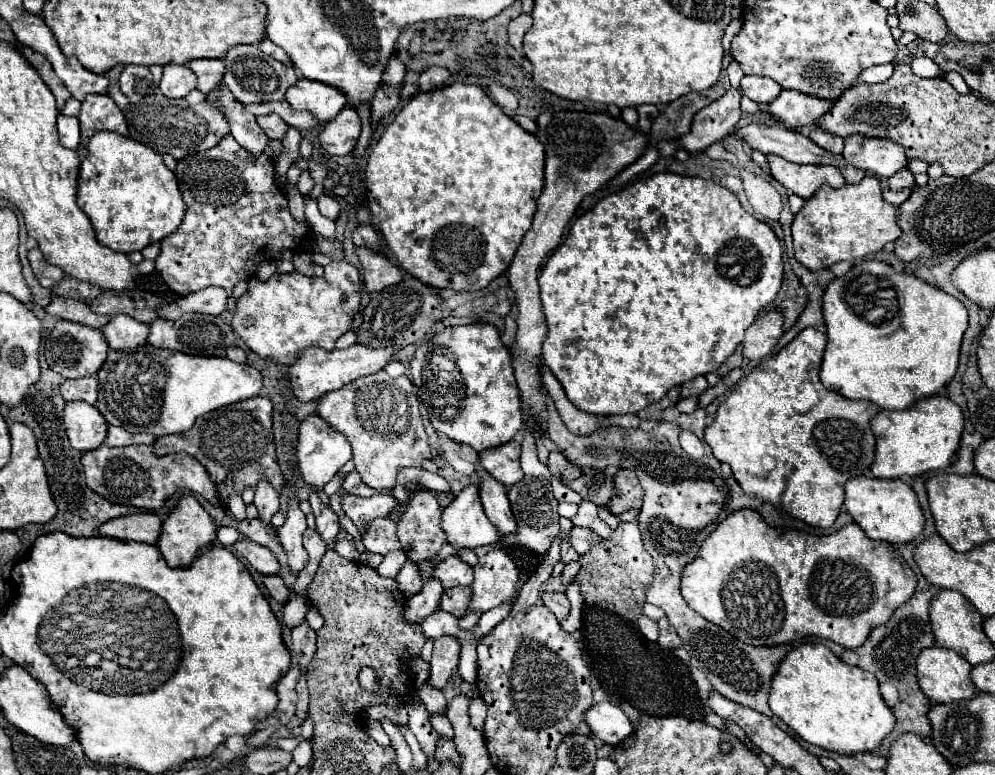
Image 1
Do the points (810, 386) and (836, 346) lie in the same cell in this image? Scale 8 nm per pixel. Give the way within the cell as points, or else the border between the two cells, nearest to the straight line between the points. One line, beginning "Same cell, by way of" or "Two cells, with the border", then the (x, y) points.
Two cells, with the border (826, 334), (827, 342), (819, 373), (820, 382), (822, 382), (824, 388), (837, 392), (850, 400), (869, 400), (877, 404), (881, 409)

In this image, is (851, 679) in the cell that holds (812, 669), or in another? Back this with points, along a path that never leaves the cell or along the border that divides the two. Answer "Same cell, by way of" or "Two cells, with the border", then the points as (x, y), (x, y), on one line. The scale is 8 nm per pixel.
Same cell, by way of (840, 684)

